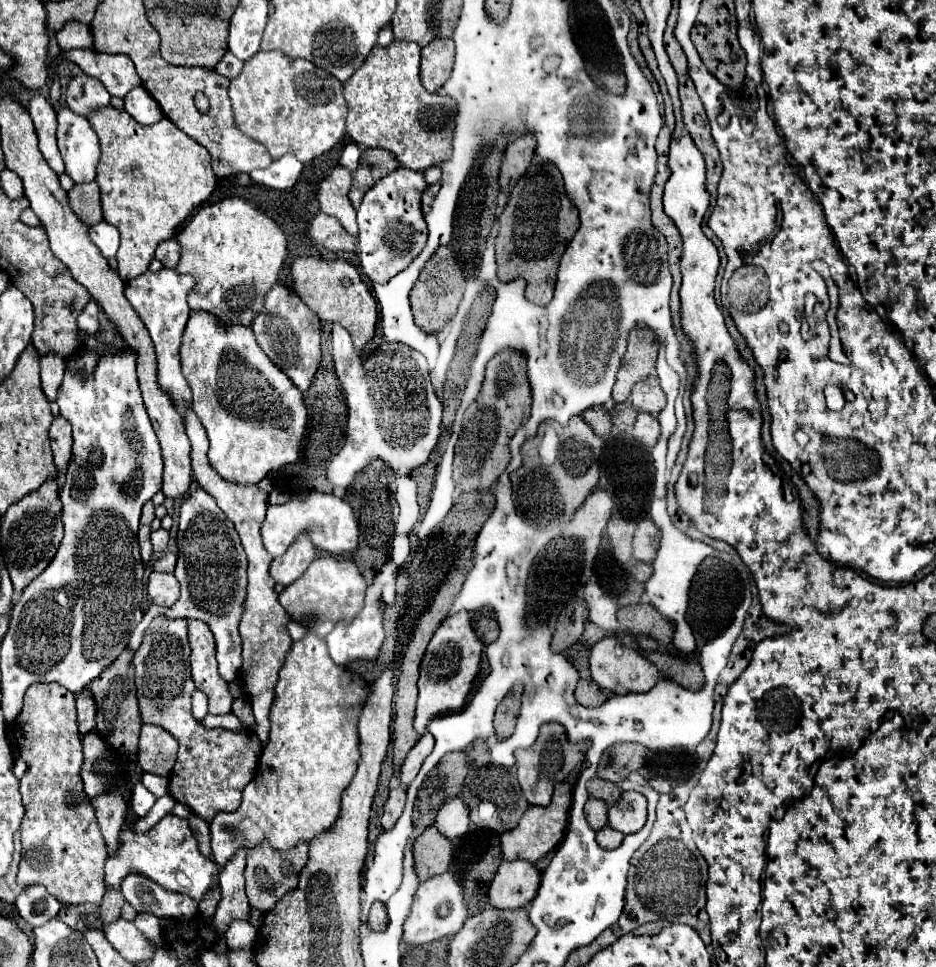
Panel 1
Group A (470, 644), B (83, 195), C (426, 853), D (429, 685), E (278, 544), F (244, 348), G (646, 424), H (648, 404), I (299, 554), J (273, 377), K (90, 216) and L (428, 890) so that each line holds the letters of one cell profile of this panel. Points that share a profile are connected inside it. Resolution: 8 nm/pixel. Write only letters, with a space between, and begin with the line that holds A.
A D
B K
C
E
F J
G
H
I
L

